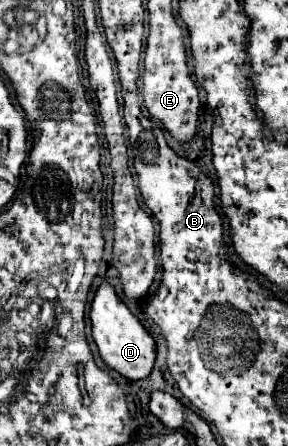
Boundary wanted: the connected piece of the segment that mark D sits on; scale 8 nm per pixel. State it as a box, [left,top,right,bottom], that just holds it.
[90,280,156,380]

